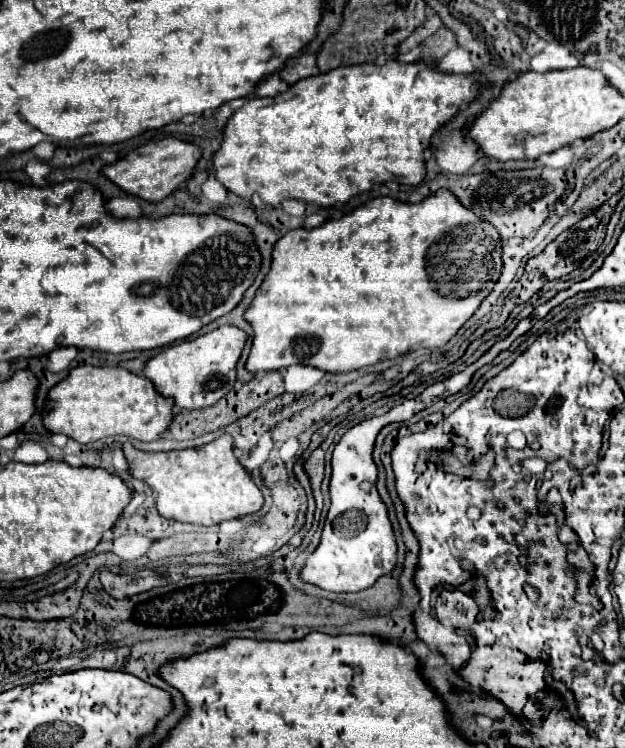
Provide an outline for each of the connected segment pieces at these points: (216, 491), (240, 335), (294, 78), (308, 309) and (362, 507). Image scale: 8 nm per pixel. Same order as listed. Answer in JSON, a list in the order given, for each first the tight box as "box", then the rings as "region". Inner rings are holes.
[{"box":[123,434,265,526],"region":[[[223,434],[221,438],[199,448],[157,454],[141,452],[131,442],[127,442],[123,452],[129,462],[131,476],[151,486],[157,510],[165,518],[175,518],[179,522],[199,526],[215,526],[231,518],[255,514],[263,508],[265,498],[259,486],[253,482],[249,470],[245,470],[235,456],[233,438],[229,434]]]},{"box":[143,326,247,408],"region":[[[221,326],[203,336],[189,338],[165,348],[145,364],[143,376],[147,376],[155,384],[159,394],[175,398],[177,408],[207,408],[223,398],[223,394],[233,390],[237,382],[237,362],[241,358],[245,342],[247,332],[237,326]]]},{"box":[281,54,319,86],"region":[[[301,54],[287,62],[287,66],[281,72],[281,80],[285,80],[291,86],[307,76],[317,76],[317,74],[319,74],[319,68],[315,64],[315,54]]]},{"box":[245,190,503,374],"region":[[[437,190],[435,194],[427,196],[423,202],[407,204],[393,198],[373,198],[363,204],[361,208],[348,213],[338,219],[330,219],[317,226],[317,228],[299,228],[285,234],[273,248],[273,264],[271,270],[257,290],[255,300],[251,302],[249,310],[245,312],[245,318],[251,322],[255,330],[253,346],[249,352],[249,358],[245,362],[245,368],[253,374],[257,372],[269,372],[287,368],[291,364],[307,364],[321,368],[325,372],[351,372],[359,370],[371,364],[377,364],[381,360],[403,356],[417,348],[441,348],[445,346],[457,330],[475,314],[475,310],[481,306],[481,302],[489,296],[493,284],[499,280],[503,272],[503,258],[501,258],[501,238],[499,230],[491,226],[489,222],[483,222],[477,218],[475,212],[461,206],[457,198],[453,198],[451,190]]]},{"box":[301,336,515,592],"region":[[[509,336],[505,342],[497,342],[489,352],[485,352],[475,364],[467,366],[463,372],[437,382],[429,388],[425,388],[415,400],[407,400],[393,410],[389,410],[383,416],[363,420],[361,424],[353,426],[335,446],[333,458],[331,458],[331,508],[323,526],[323,536],[321,544],[317,550],[307,558],[307,566],[303,568],[301,576],[305,582],[311,582],[327,592],[359,592],[367,590],[369,586],[375,584],[383,574],[389,574],[397,566],[397,542],[393,534],[393,524],[389,520],[389,510],[385,502],[381,500],[379,492],[375,492],[375,482],[377,482],[377,466],[373,462],[373,448],[375,448],[375,438],[391,422],[405,422],[413,418],[417,412],[429,408],[433,400],[447,398],[451,394],[461,392],[473,378],[473,374],[489,364],[499,352],[507,350],[515,338]]]}]

